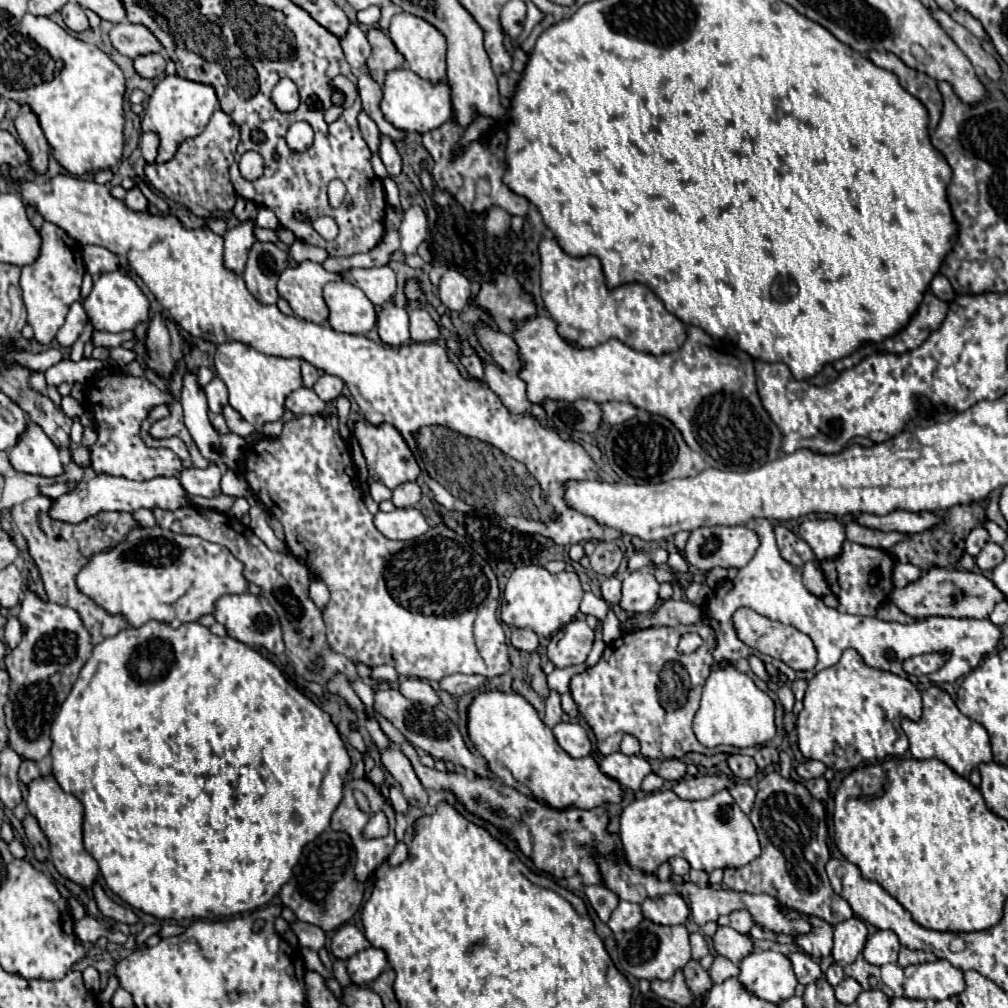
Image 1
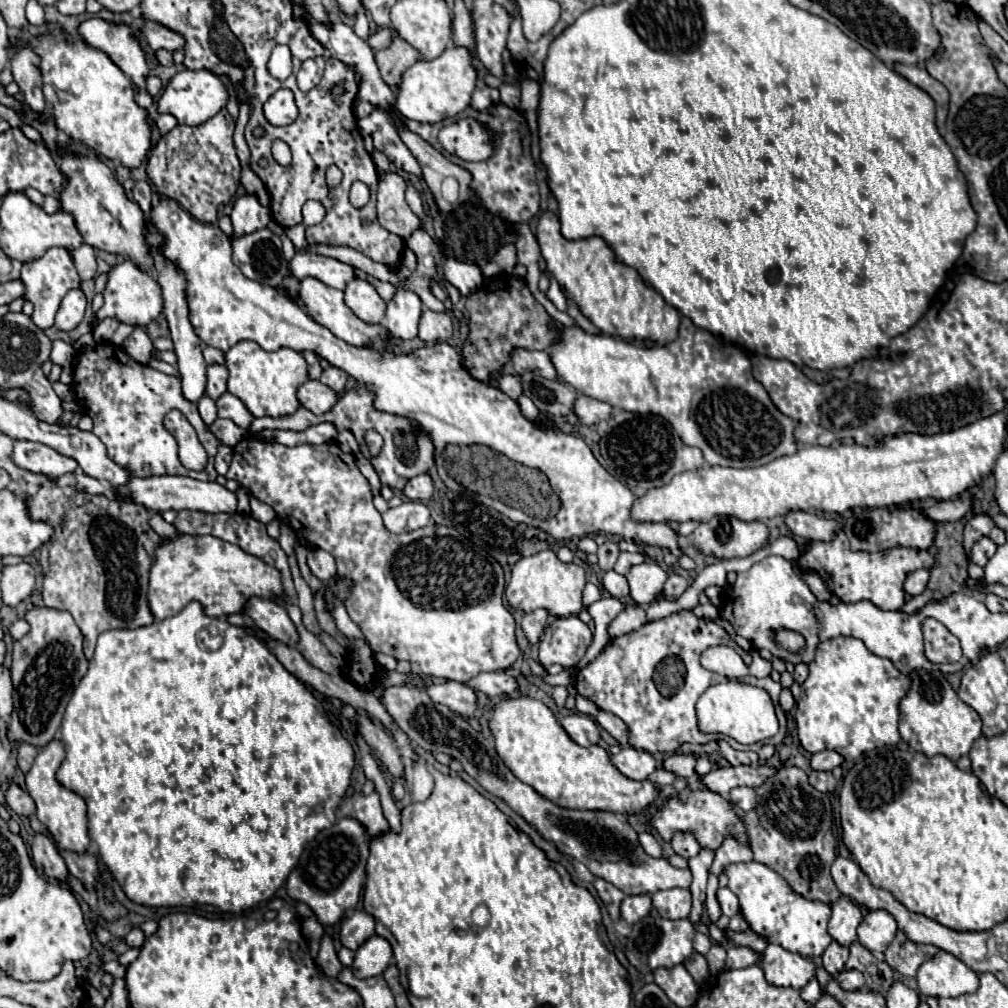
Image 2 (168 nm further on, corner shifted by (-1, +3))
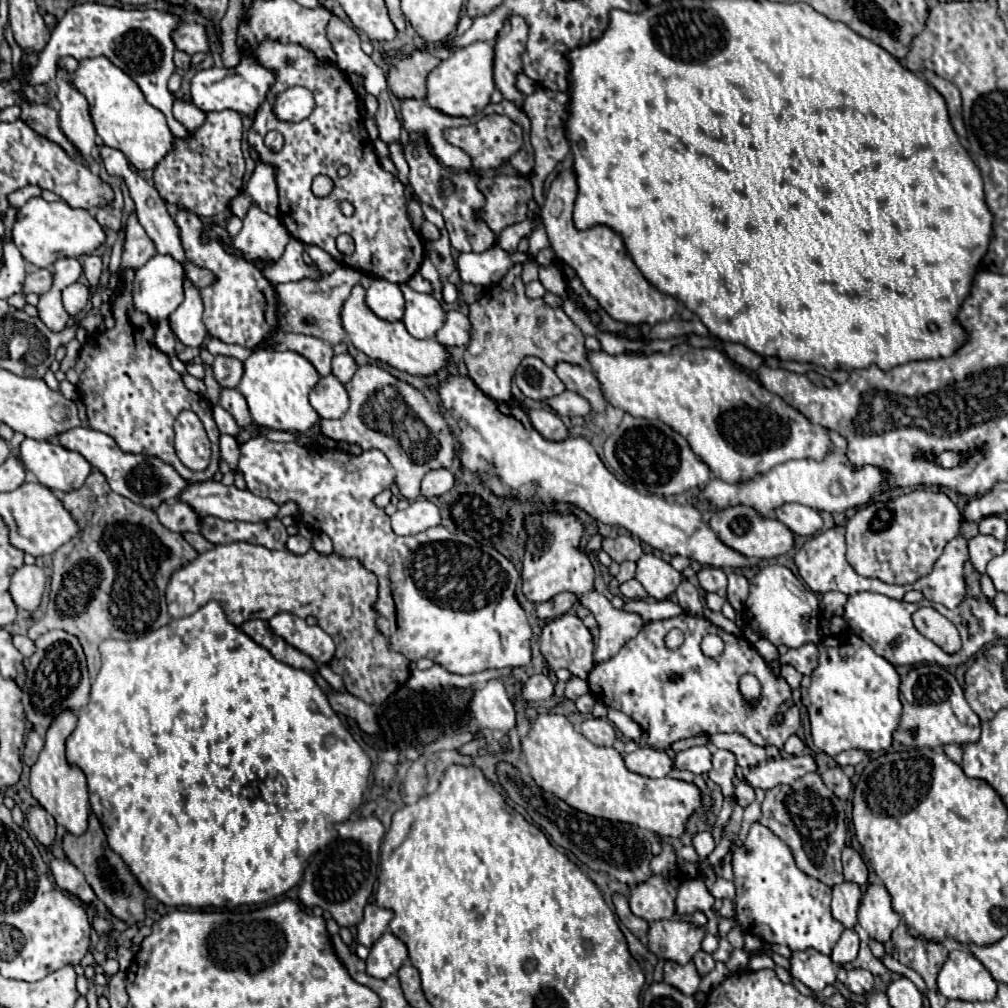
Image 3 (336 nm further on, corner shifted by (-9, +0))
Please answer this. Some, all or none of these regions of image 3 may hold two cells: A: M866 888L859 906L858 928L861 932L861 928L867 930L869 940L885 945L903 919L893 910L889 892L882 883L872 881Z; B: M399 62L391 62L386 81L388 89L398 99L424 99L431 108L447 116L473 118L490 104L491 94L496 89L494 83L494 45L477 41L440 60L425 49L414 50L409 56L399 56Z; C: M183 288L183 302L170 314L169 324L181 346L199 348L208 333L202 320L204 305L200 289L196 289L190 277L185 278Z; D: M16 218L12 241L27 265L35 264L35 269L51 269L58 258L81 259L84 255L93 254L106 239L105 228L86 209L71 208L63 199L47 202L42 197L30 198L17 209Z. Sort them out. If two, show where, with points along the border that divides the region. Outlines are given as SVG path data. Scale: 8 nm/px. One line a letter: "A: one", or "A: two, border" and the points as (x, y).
A: one
B: two, border (441, 60), (425, 77), (424, 99)
C: one
D: one

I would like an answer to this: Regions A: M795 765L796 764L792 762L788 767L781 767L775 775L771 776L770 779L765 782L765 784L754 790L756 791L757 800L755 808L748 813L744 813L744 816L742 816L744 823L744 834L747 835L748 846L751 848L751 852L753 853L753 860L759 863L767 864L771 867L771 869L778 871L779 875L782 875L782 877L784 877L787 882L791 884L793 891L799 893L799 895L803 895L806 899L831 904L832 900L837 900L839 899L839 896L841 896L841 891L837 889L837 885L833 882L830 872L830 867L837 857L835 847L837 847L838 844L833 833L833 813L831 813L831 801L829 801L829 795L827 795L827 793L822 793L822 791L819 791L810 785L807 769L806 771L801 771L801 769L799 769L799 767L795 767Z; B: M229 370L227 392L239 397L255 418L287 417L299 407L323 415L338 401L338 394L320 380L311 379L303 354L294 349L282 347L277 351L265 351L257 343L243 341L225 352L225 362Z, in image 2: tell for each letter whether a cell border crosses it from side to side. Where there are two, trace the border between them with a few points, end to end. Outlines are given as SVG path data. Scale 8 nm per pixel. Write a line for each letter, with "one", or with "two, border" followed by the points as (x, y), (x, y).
A: one
B: two, border (310, 378), (296, 390), (296, 397), (302, 406)

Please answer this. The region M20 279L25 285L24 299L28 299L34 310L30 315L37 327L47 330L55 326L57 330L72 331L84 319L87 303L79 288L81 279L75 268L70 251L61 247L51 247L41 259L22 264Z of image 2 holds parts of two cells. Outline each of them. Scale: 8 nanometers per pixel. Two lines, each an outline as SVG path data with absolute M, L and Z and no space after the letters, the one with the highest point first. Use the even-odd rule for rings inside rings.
M51 247L45 252L41 259L22 264L20 279L25 285L24 299L28 299L34 310L30 315L37 327L47 330L54 326L57 310L60 307L60 300L72 288L79 288L81 279L75 268L73 257L70 251L61 247Z
M72 288L60 300L60 307L54 321L55 328L65 332L75 329L84 319L87 304L83 291L80 288Z

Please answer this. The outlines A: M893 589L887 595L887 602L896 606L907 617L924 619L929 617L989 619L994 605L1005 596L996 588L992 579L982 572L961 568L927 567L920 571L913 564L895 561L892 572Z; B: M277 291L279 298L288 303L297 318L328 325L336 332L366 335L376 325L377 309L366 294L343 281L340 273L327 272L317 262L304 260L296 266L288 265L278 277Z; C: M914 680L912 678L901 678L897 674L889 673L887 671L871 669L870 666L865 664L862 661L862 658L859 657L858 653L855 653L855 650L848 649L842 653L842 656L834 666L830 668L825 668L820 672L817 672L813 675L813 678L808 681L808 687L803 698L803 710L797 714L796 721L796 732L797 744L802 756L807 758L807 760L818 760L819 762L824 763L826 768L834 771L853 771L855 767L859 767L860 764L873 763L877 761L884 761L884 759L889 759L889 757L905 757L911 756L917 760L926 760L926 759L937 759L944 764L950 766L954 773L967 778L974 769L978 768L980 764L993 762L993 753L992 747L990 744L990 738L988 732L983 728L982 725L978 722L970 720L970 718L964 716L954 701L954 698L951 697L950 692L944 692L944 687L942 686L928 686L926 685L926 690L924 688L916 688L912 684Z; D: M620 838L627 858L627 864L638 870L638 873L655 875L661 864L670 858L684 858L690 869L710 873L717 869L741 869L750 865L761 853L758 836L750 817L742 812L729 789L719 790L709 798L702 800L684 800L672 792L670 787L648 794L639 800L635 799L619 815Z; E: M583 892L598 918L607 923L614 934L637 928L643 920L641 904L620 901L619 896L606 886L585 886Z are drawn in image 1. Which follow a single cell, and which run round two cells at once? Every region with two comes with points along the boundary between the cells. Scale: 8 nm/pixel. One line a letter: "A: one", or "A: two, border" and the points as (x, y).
A: two, border (921, 571), (912, 581), (903, 586), (893, 587)
B: two, border (342, 281), (330, 280), (322, 288), (322, 297), (326, 307), (325, 321), (327, 324)
C: two, border (921, 690), (919, 719), (906, 718), (900, 724), (908, 740), (908, 755)
D: one
E: two, border (621, 901), (611, 912), (607, 922)

